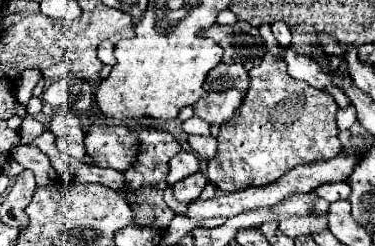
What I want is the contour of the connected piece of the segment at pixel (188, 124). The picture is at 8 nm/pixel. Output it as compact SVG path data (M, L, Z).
M199 117L187 119L181 127L183 127L183 131L185 131L187 135L209 135L209 133L211 133L211 131L209 131L209 123L205 123L205 121L199 119Z

